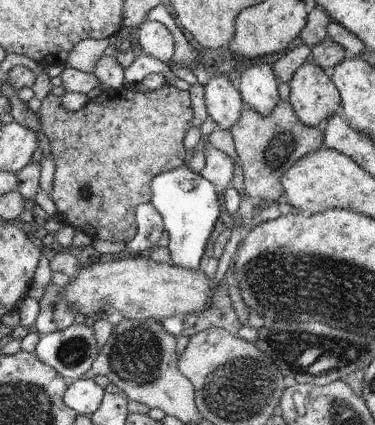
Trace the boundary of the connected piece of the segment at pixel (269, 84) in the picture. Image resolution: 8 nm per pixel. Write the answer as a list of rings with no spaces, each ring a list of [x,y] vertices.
[[[253,63],[239,75],[239,95],[245,105],[261,115],[269,115],[279,101],[277,77],[269,65]]]

